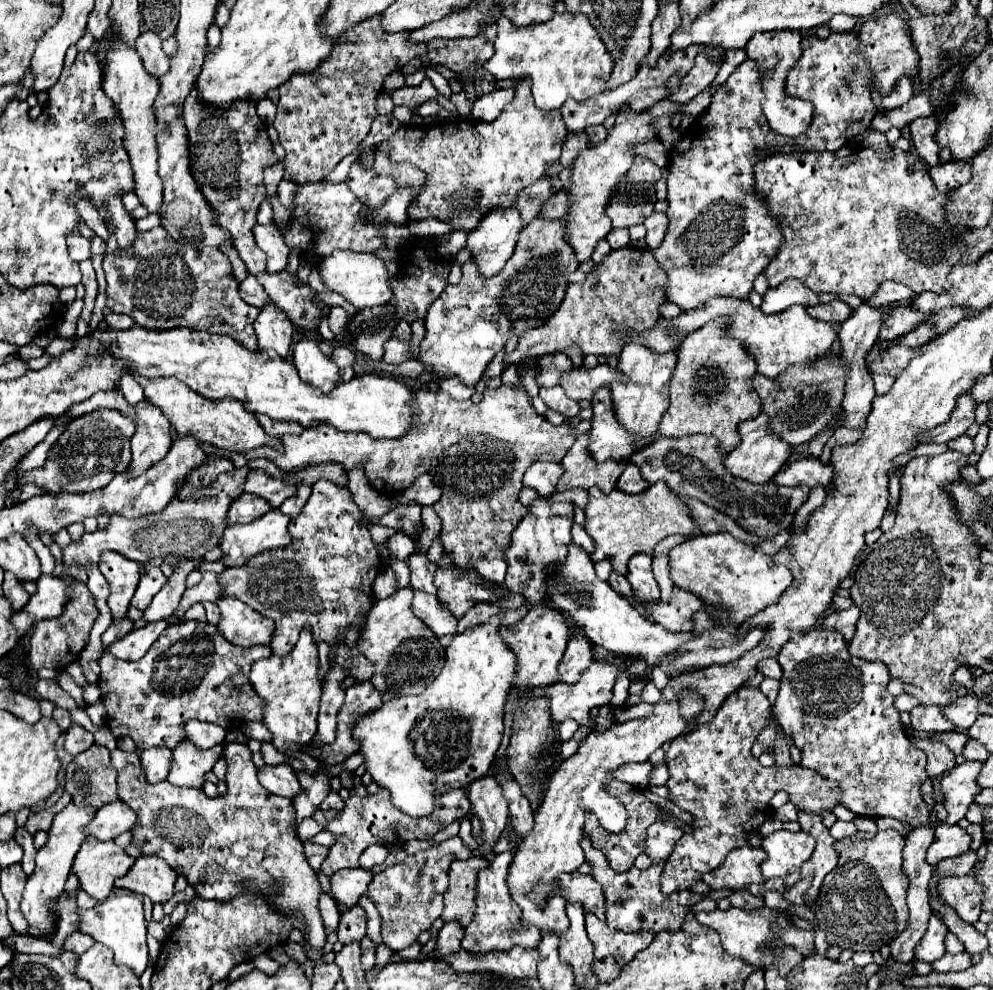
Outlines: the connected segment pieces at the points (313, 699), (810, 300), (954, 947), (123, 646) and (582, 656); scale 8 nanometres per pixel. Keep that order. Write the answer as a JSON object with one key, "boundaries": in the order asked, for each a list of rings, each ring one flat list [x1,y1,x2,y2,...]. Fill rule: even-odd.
{"boundaries":[[[307,625,301,629,299,641,291,653,283,657,271,655,267,659,259,659,251,667,249,679,255,691,267,701,263,723,273,733,273,745,281,753,289,749,297,751,299,745,309,745,315,737,319,697,321,697,321,679,317,673,319,673,317,643]],[[787,279,779,287,767,289,767,293,763,295,761,311,765,315,773,315,773,313,785,311,789,305,795,305,795,303,803,307,811,307,819,303,819,295,809,291,809,287,805,287,797,279]],[[948,932,945,937,946,952,957,954,965,951,963,944,959,939,951,932]],[[167,621,147,623,141,629,133,629,125,637,117,637,105,651,123,661,139,661,147,649,157,641,157,637,165,631]],[[575,635,569,641,565,657,561,659,561,663,557,667,559,681,563,681,567,685,573,685,579,679,581,671,585,671,585,667,589,667,589,663,593,663,593,659,591,659,591,645,583,637]]]}

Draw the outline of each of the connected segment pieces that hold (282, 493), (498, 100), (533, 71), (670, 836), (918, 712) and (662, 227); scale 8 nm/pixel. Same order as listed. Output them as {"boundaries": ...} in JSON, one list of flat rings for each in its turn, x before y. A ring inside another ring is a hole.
{"boundaries":[[[257,469,257,471,249,471,243,491,265,499,271,507,277,509,285,499,289,499,295,493,295,487,283,483,281,479,275,479,271,475,267,475,261,469]],[[497,89,489,95,483,95,473,105,473,117,477,121,491,123,499,117,499,113,505,109,505,105,513,101,513,97,515,97,513,89]],[[555,13,551,21,539,23,533,27,517,29,509,23,509,19,501,17,497,21,497,41,495,53,485,69,497,79,511,79,519,75,527,75,531,79,531,91,535,105,543,111,559,109,569,97,577,101,585,101,593,95,605,91,605,83,615,65,609,55,605,43,599,33,591,27,585,15,577,13]],[[653,823,647,827,647,839,645,839,645,853,647,857,655,863,667,861,667,857,671,855,677,837,681,837,683,831,671,823]],[[917,705,911,711,911,727,915,731,927,731,927,733,947,733,953,731,955,727,943,719,941,715,941,707,925,707,925,705]],[[653,213,651,217,645,219,645,229,647,229,647,247,649,249,655,249,657,245,661,245,661,239,665,237,667,233,667,227,669,227,669,217,665,213]]]}

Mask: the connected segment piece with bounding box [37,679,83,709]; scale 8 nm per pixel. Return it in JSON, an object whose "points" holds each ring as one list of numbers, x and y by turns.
{"points":[[39,679,39,683,37,683,37,693,39,693,43,699,49,699,49,701,53,701,57,707,63,707,63,709,83,707,83,705,79,705,69,693,65,693,55,681]]}

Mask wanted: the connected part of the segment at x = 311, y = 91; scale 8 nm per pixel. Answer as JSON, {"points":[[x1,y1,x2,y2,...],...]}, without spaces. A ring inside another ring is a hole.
{"points":[[381,15,365,19,365,23,359,23,357,27,347,31,337,41,329,59,325,59,325,63,321,63,311,73,293,75,293,79,285,81,279,87,281,99,277,105,277,117,275,117,273,125,279,133,281,147,287,151,287,159,285,159,285,177,287,179,291,179,293,183,299,183,299,185,325,179,335,169,335,165,343,157,347,157,367,137,369,127,371,127,373,119,377,117,375,101,383,89,383,79,389,73,399,71,413,57,421,57,427,53,425,43,413,45,407,41,407,35,409,35,407,31,403,31,403,33,381,31]]}

